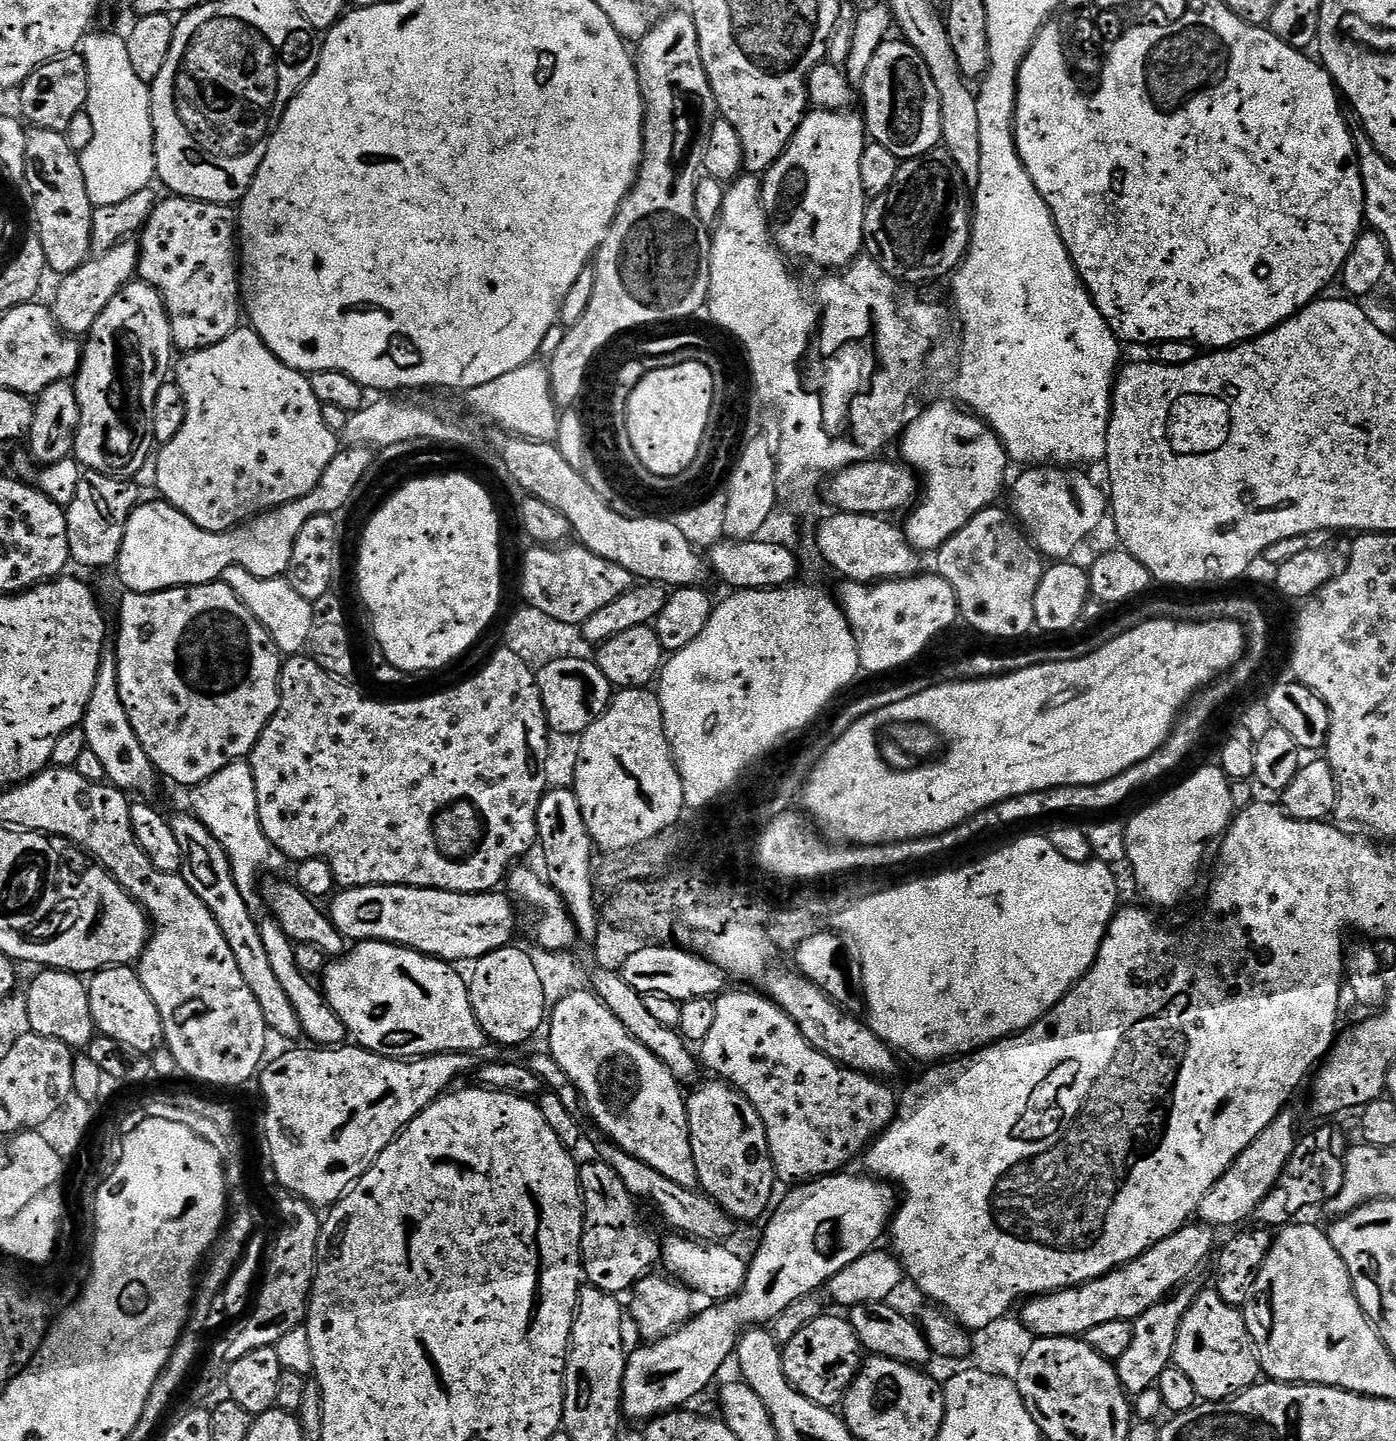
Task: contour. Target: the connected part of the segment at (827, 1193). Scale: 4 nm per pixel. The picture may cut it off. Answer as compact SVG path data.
M845 1170L837 1172L835 1176L822 1176L818 1180L809 1180L807 1182L800 1182L795 1185L796 1188L780 1205L775 1205L774 1211L767 1217L768 1225L764 1228L764 1237L760 1240L760 1246L752 1258L747 1261L748 1274L746 1276L745 1285L742 1286L736 1296L729 1298L729 1300L721 1300L713 1303L712 1308L708 1308L705 1312L697 1311L692 1319L686 1324L681 1324L675 1332L668 1333L667 1336L660 1340L653 1340L645 1343L645 1348L636 1348L627 1353L628 1365L624 1367L624 1399L622 1401L622 1412L625 1417L628 1416L632 1420L641 1420L647 1422L657 1416L662 1416L666 1412L674 1412L683 1409L691 1402L695 1396L700 1396L712 1384L712 1379L719 1374L724 1368L724 1363L727 1360L733 1359L736 1351L736 1345L740 1343L741 1336L753 1326L764 1326L769 1322L774 1322L782 1314L782 1310L786 1310L786 1306L790 1306L790 1302L798 1302L798 1298L806 1298L813 1294L819 1293L821 1289L827 1285L829 1280L834 1278L834 1274L838 1274L842 1270L846 1270L846 1266L850 1266L850 1262L858 1262L858 1258L862 1258L862 1254L873 1251L877 1247L876 1244L880 1240L880 1235L885 1235L886 1229L889 1227L890 1221L898 1208L898 1192L891 1183L885 1182L879 1178L873 1178L871 1175L863 1174L864 1176L851 1176L851 1171Z

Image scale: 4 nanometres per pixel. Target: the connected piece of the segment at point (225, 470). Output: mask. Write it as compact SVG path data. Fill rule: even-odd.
M241 326L226 338L222 338L222 342L197 352L189 352L183 359L181 364L179 361L174 380L182 390L186 418L182 422L182 430L178 430L178 434L174 434L174 438L159 449L158 459L155 461L155 464L157 463L156 488L160 491L157 493L175 508L182 510L182 514L186 514L186 518L190 518L190 522L202 526L202 530L211 532L229 532L237 524L245 523L252 517L259 516L261 512L270 512L273 508L282 506L286 502L294 502L298 498L310 494L310 490L314 490L314 486L318 486L318 482L324 477L324 471L330 466L330 462L338 451L337 433L332 432L330 426L326 426L326 418L322 418L322 406L314 394L311 379L305 373L283 364L250 326Z

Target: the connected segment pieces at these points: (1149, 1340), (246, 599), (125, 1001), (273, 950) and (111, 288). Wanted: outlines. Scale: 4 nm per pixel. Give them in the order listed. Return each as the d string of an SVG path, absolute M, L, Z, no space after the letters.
M1192 1286L1177 1288L1168 1299L1161 1304L1155 1304L1153 1308L1146 1310L1146 1314L1132 1321L1134 1342L1130 1342L1126 1354L1122 1354L1122 1358L1115 1361L1115 1366L1124 1391L1133 1397L1138 1397L1144 1391L1155 1388L1162 1370L1166 1370L1173 1363L1174 1346L1178 1338L1178 1330L1182 1326L1182 1318L1198 1295L1197 1289L1188 1287Z
M241 568L226 570L223 579L230 586L230 590L238 594L238 598L250 610L250 614L254 614L254 618L262 622L262 626L272 635L285 657L303 653L307 649L313 601L302 598L302 594L298 594L298 590L294 590L287 579L260 580Z
M132 966L104 968L95 973L87 981L90 998L90 1014L96 1023L99 1035L114 1038L125 1050L133 1048L136 1052L152 1054L164 1044L164 1027L158 1014L158 1006L154 1006L154 998L146 994L146 986L142 986L139 971Z
M268 914L259 921L262 934L262 946L266 946L266 954L270 958L270 967L281 984L282 990L286 990L286 998L290 998L290 1006L300 1019L303 1035L309 1036L311 1043L316 1046L340 1046L349 1039L348 1027L338 1018L338 1014L329 1006L328 998L319 987L316 988L311 979L305 976L302 970L298 970L298 962L294 962L294 950L296 944L285 933L282 926L276 921L275 916Z
M123 242L108 253L89 259L87 264L63 277L59 281L60 289L56 292L56 304L54 303L54 315L61 332L72 338L87 337L102 310L106 310L106 306L110 306L110 300L132 283L139 267L139 247L132 242Z

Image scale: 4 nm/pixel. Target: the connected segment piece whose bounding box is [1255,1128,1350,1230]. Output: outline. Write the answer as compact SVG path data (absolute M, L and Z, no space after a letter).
M1316 1128L1309 1136L1303 1135L1296 1143L1296 1150L1284 1167L1280 1181L1258 1206L1255 1219L1276 1230L1293 1223L1299 1217L1296 1215L1307 1208L1316 1208L1327 1200L1335 1201L1344 1189L1344 1155L1349 1147L1349 1141L1344 1141L1343 1134L1336 1128Z

